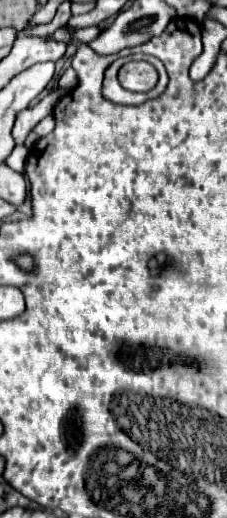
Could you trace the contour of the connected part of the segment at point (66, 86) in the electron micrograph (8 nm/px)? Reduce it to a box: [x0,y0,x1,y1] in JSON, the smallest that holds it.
[58,69,78,90]

